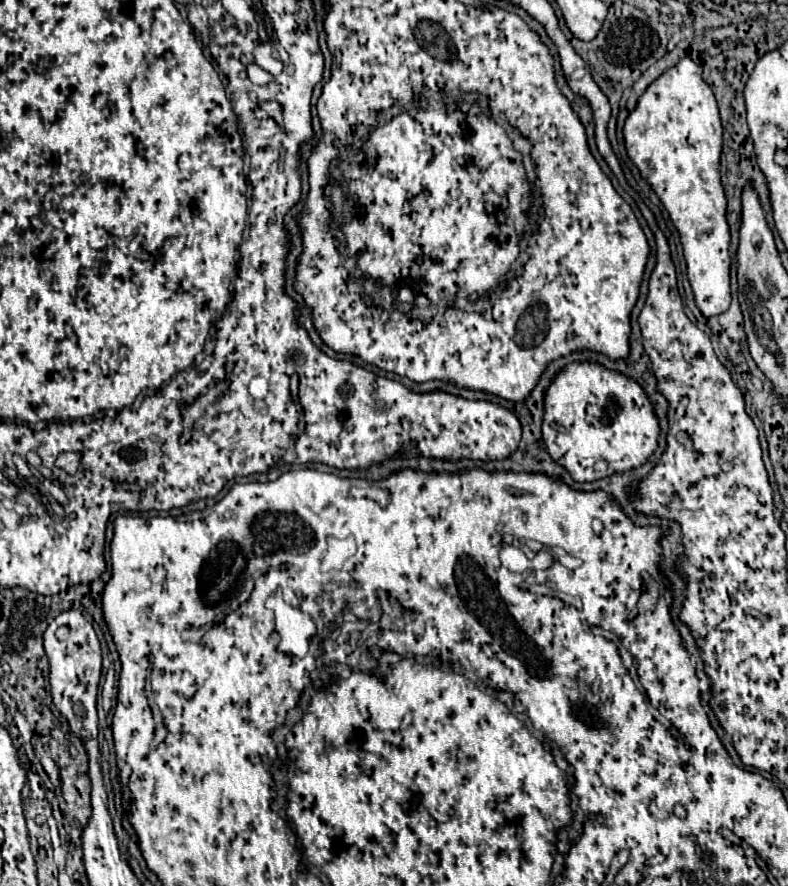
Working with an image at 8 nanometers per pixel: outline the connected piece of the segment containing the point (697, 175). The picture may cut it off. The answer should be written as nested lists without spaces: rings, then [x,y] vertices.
[[[683,59],[653,81],[635,111],[627,117],[623,135],[627,155],[653,187],[681,235],[687,279],[699,311],[705,317],[725,313],[731,303],[731,233],[725,217],[727,199],[719,175],[723,129],[713,91],[701,79],[701,67],[691,59]]]

